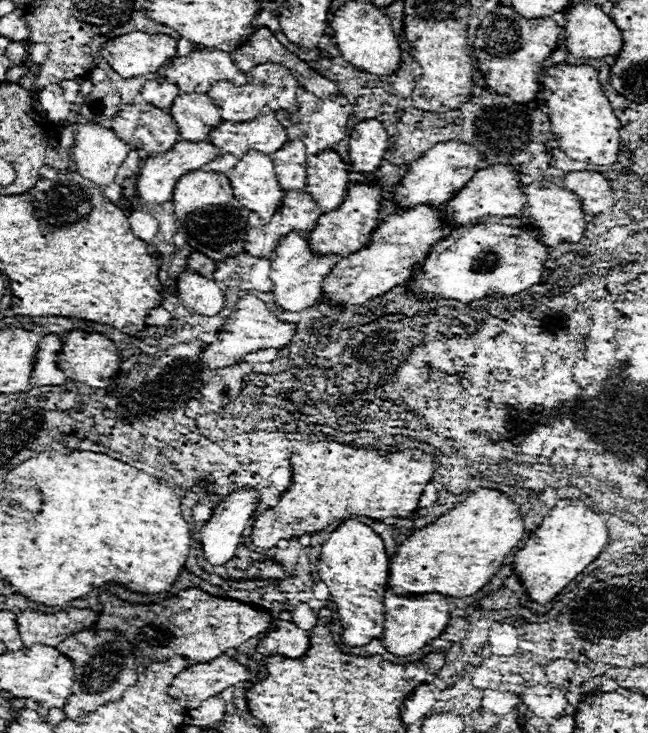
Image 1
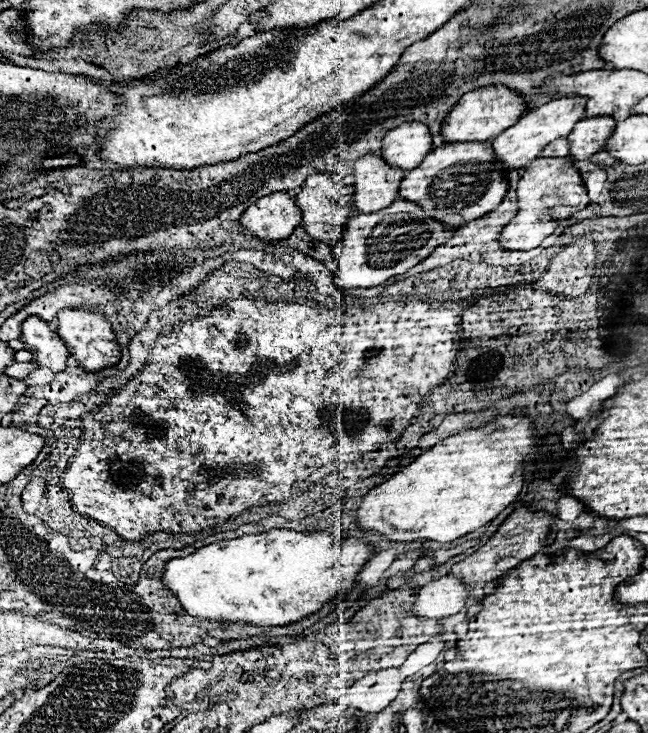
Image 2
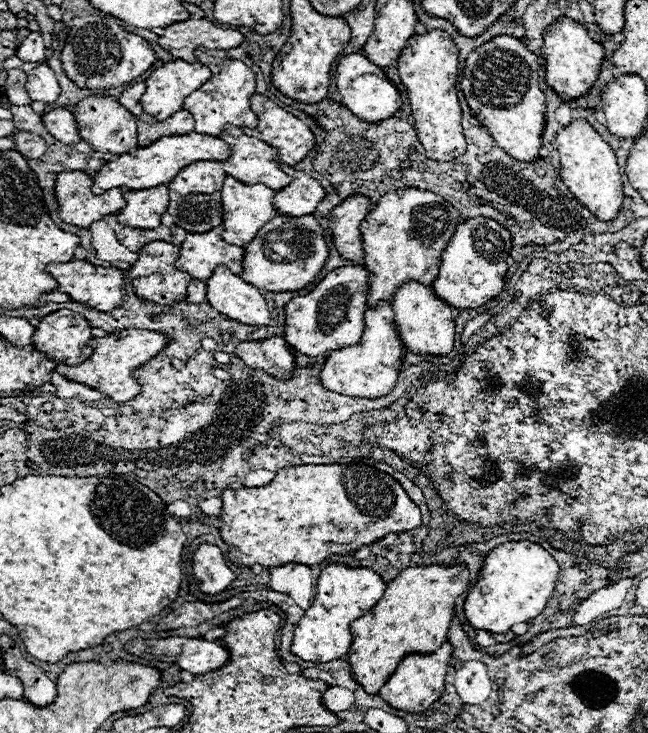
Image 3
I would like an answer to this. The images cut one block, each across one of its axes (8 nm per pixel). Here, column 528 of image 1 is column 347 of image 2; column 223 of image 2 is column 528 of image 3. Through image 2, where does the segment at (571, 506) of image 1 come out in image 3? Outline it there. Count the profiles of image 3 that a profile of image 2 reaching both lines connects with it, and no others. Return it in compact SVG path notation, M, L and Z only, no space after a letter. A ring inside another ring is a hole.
M520 540L496 546L484 558L480 576L464 602L464 614L470 626L492 634L504 634L514 624L536 618L546 608L546 602L554 592L558 570L558 562L534 542Z

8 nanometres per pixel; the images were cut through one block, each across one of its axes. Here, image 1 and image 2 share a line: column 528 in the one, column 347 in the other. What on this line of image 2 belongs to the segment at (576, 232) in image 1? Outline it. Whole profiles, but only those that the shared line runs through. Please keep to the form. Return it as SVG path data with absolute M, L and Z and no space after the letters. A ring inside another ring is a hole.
M318 172L308 176L302 192L296 194L296 202L304 218L302 226L306 228L308 236L312 236L318 242L330 242L330 244L336 244L338 240L342 240L342 226L348 222L348 218L358 214L358 210L352 206L352 194L354 194L354 186L336 184L330 172Z

